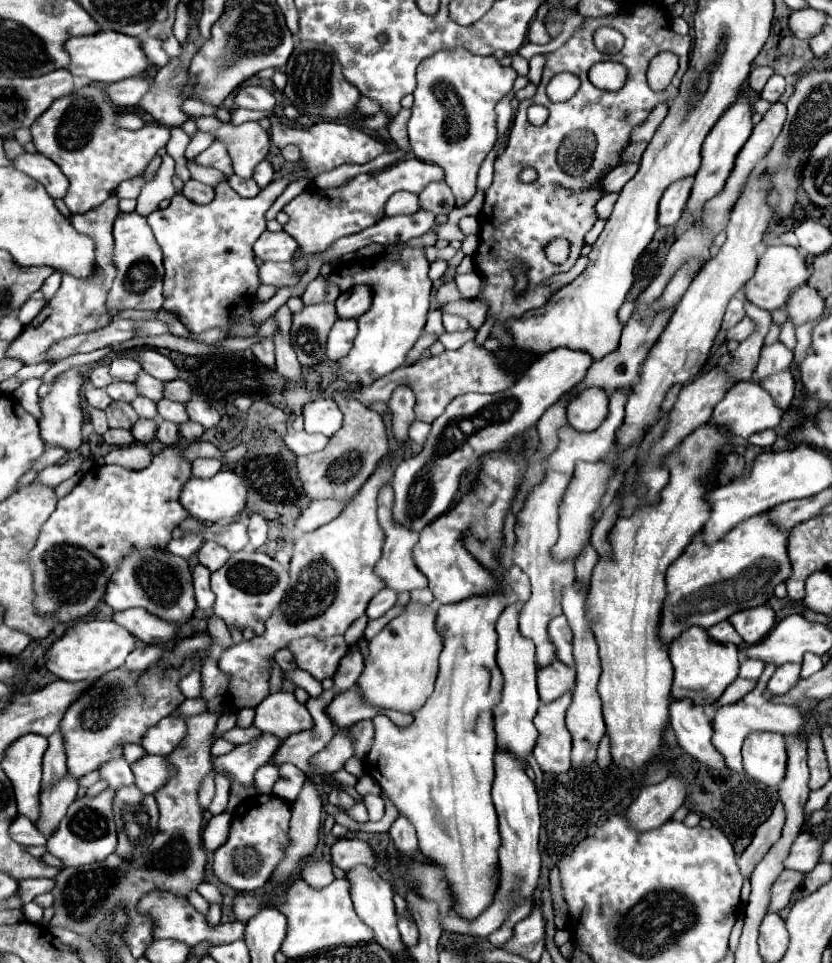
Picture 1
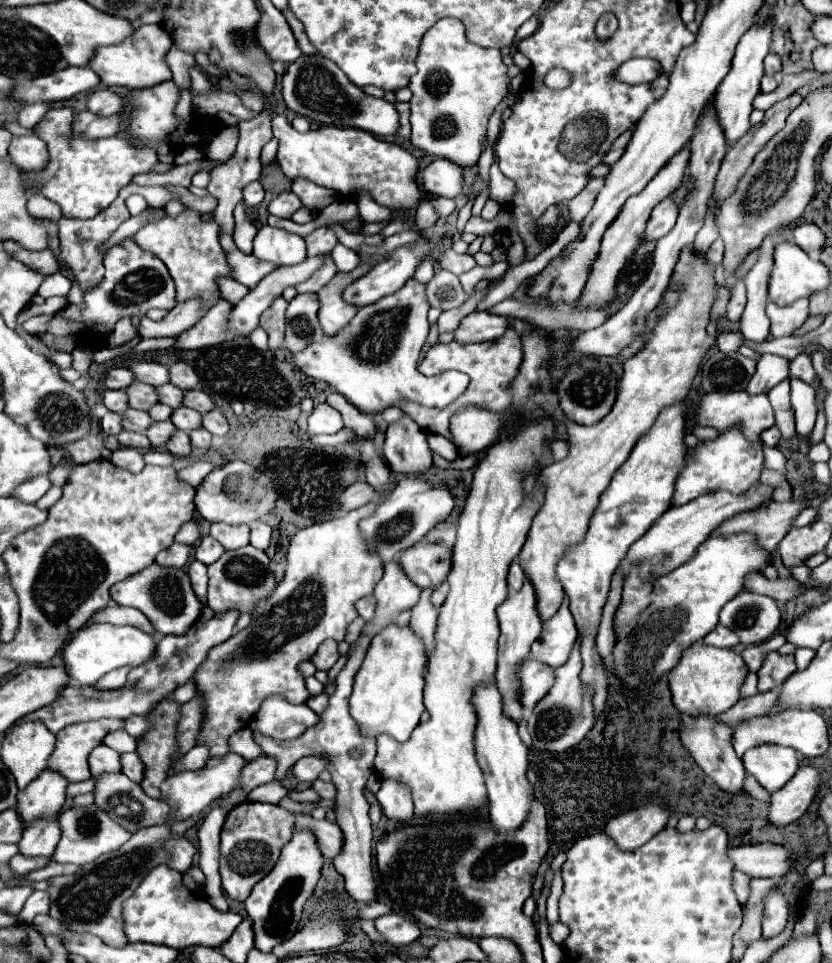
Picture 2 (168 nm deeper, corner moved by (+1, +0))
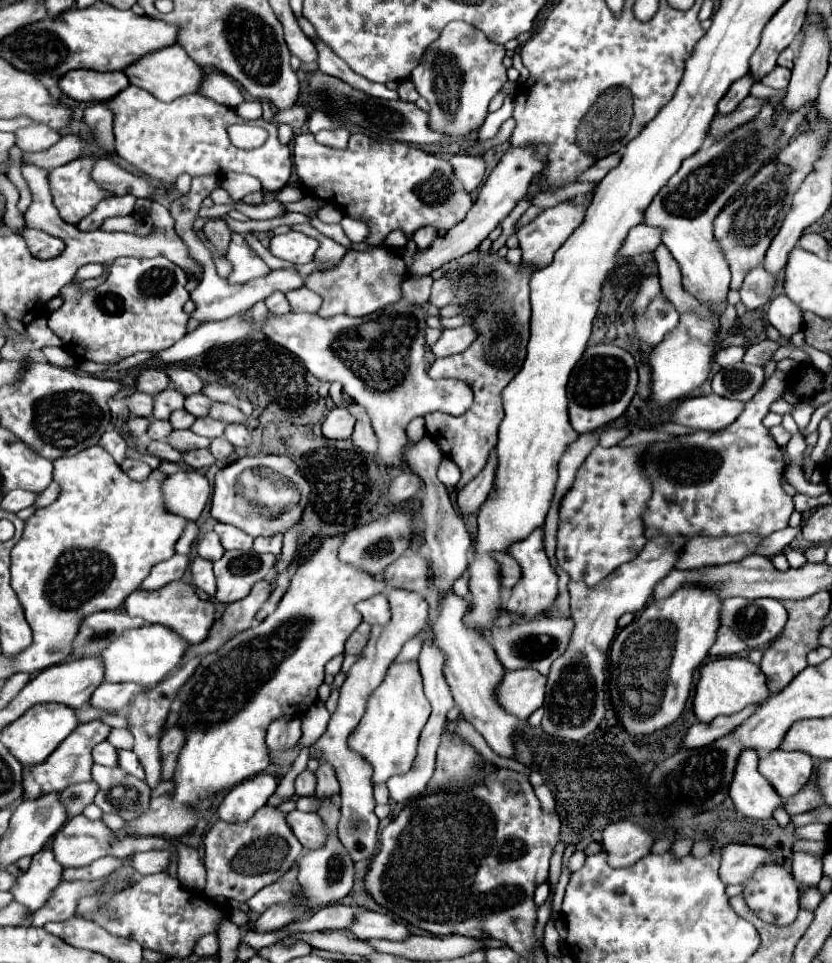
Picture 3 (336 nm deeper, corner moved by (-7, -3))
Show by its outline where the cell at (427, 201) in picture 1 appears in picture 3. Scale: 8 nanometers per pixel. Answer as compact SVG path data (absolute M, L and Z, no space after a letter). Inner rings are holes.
M422 227L422 229L418 229L416 233L414 233L414 241L416 241L416 245L418 245L418 249L420 251L424 251L424 249L428 249L430 245L432 245L432 241L438 237L438 231L434 229L434 227Z

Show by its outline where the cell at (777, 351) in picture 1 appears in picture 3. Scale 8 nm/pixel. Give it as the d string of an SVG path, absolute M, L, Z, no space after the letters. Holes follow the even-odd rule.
M776 369L764 389L746 403L742 415L726 427L726 431L696 431L646 445L640 461L652 485L652 497L642 513L648 541L660 535L726 537L756 533L758 537L768 537L788 527L794 503L782 489L786 461L782 449L762 425L770 403L776 401L784 389L786 373Z

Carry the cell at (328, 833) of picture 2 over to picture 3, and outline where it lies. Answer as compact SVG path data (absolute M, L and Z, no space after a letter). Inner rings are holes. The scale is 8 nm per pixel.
M294 809L286 815L286 823L294 831L296 839L304 845L304 849L322 847L322 843L326 841L326 827L316 813L302 813Z

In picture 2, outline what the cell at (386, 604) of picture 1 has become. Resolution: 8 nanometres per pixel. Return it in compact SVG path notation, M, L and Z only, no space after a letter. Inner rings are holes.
M366 596L366 598L358 600L356 610L358 610L358 614L360 614L366 622L370 622L370 620L374 618L374 610L376 610L376 600L374 600L374 596Z

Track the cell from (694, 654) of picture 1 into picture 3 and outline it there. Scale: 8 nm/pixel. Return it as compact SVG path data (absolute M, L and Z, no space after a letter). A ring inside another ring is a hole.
M722 657L706 663L700 669L700 679L694 695L694 713L698 721L710 723L718 715L734 715L748 705L760 705L768 699L770 691L766 687L766 677L758 665L750 663L746 657Z

